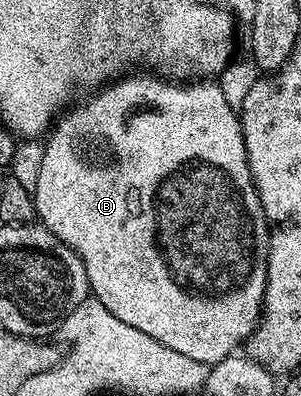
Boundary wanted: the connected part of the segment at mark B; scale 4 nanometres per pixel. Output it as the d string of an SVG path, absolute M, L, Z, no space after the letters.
M135 72L96 89L88 97L92 97L88 102L81 103L76 110L68 109L56 117L45 138L41 172L38 173L34 192L38 221L49 232L53 232L53 236L69 244L73 252L77 252L81 264L85 264L90 293L97 301L105 304L105 308L109 308L109 312L113 312L117 320L130 324L132 328L138 328L140 332L145 332L145 336L153 336L153 340L161 340L165 348L173 348L173 352L182 352L192 360L201 360L208 364L234 355L255 331L263 309L269 241L267 218L263 214L259 193L249 172L243 129L240 128L236 107L231 107L226 92L215 82L218 81L191 80L187 82L188 86L182 86L184 83L179 80L168 80L151 72Z

